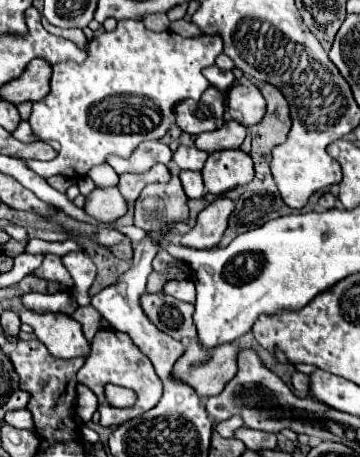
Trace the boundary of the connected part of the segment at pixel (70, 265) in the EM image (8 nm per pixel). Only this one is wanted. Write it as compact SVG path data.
M77 251L77 253L63 255L63 265L67 267L67 271L71 273L71 277L75 281L71 295L75 297L75 301L79 305L89 305L91 303L89 289L95 281L95 275L97 275L95 263L89 259L89 255L85 255L83 251Z

